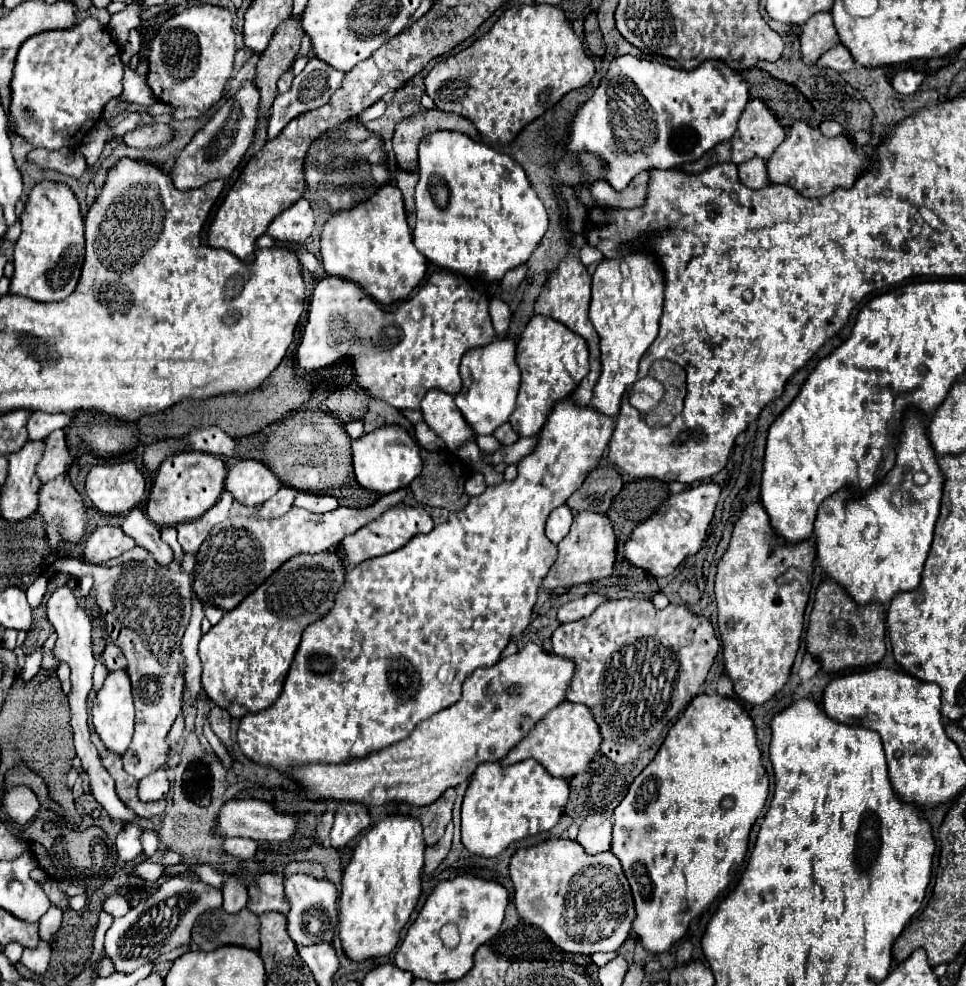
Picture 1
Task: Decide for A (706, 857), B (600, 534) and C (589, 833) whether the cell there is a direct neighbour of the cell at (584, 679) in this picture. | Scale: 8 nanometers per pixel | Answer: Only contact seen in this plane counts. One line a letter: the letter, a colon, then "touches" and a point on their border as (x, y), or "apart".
A: touches (687, 705)
B: apart
C: apart

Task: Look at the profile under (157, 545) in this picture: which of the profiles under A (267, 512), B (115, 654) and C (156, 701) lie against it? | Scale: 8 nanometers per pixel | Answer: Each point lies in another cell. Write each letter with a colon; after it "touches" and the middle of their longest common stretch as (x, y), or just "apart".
A: apart
B: apart
C: touches (162, 564)

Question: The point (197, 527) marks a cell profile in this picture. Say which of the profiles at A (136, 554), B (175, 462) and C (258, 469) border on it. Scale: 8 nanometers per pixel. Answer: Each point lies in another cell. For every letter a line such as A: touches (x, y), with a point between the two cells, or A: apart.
A: apart
B: touches (204, 512)
C: touches (231, 495)

